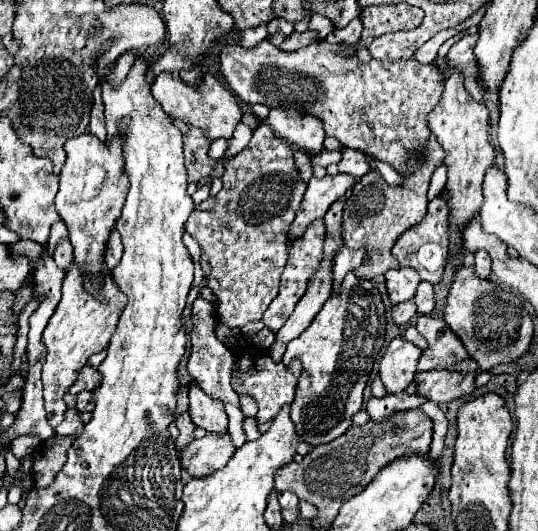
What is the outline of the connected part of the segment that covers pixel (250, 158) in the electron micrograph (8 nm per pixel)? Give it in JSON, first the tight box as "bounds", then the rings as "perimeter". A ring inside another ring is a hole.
{"bounds":[185,122,307,328],"perimeter":[[[261,122],[257,126],[257,130],[253,132],[253,138],[247,144],[247,148],[243,148],[237,156],[231,156],[231,158],[227,158],[223,162],[221,180],[223,180],[223,190],[217,194],[217,204],[210,210],[194,210],[185,224],[185,230],[198,242],[203,252],[207,254],[207,258],[209,258],[211,270],[209,270],[209,276],[207,276],[207,286],[213,290],[213,294],[217,298],[217,320],[227,324],[227,326],[231,326],[231,328],[241,328],[247,322],[259,320],[263,316],[263,312],[267,310],[267,306],[271,304],[271,300],[279,294],[279,276],[281,276],[281,272],[285,268],[285,262],[287,262],[287,232],[289,232],[289,228],[291,228],[291,224],[295,220],[295,212],[297,212],[297,208],[299,208],[299,204],[303,200],[307,184],[299,178],[299,172],[295,168],[293,148],[285,140],[281,140],[265,122]]]}

